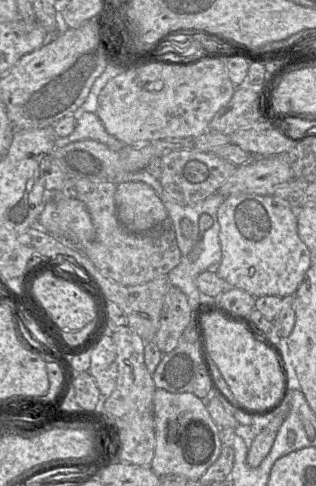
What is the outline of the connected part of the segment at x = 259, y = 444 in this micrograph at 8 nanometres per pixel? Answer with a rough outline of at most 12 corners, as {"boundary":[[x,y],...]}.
{"boundary":[[288,399],[252,440],[246,461],[257,467],[270,452],[289,411]]}

